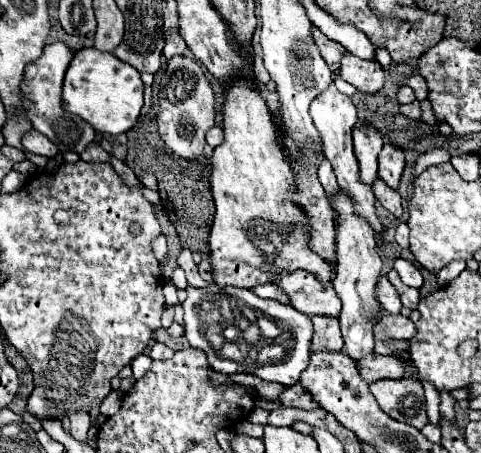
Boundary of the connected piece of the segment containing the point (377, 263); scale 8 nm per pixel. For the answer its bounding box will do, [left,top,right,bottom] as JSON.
[329,189,383,359]

